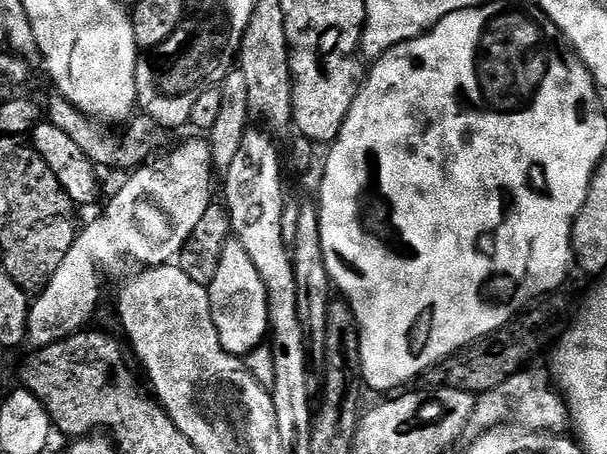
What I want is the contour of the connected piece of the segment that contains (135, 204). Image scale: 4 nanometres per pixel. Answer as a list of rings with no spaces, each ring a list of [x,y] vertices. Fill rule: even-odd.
[[[206,140],[187,141],[176,147],[172,153],[164,155],[160,161],[152,160],[144,163],[130,174],[131,177],[111,197],[107,210],[96,221],[80,228],[75,234],[73,247],[61,259],[61,267],[53,271],[47,284],[38,290],[39,298],[30,302],[27,310],[27,340],[28,346],[44,349],[47,345],[57,343],[69,335],[80,332],[83,325],[95,313],[95,304],[99,301],[99,292],[103,289],[103,269],[111,269],[122,257],[132,257],[140,261],[140,266],[154,267],[169,265],[183,252],[189,235],[193,235],[193,227],[205,215],[207,208],[213,203],[211,197],[211,146]]]

